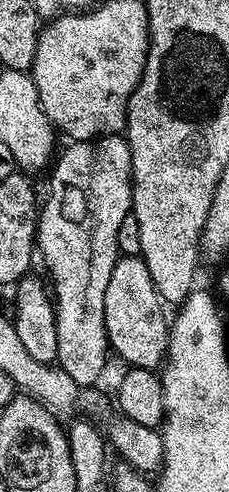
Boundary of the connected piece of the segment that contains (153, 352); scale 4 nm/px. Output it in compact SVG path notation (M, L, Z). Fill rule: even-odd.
M119 255L112 266L112 278L108 278L108 290L104 290L104 326L113 355L118 355L123 365L154 370L167 359L170 324L165 310L164 301L141 256Z

